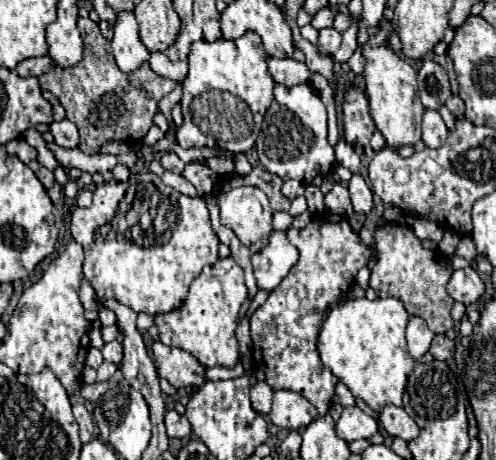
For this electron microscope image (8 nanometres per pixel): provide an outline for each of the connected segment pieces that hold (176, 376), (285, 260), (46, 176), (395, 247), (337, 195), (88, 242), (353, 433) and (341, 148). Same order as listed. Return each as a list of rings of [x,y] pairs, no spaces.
[[[162,342],[152,344],[152,358],[160,378],[166,378],[176,390],[186,386],[202,386],[204,380],[204,366],[198,360],[178,348],[164,346]]]
[[[274,230],[268,238],[268,244],[264,250],[252,254],[252,266],[254,266],[254,276],[258,280],[258,288],[264,290],[274,290],[282,278],[290,272],[290,268],[298,260],[298,250],[288,242],[286,232]]]
[[[32,160],[28,166],[34,170],[34,174],[36,174],[36,176],[38,176],[38,180],[44,184],[44,188],[46,188],[46,190],[48,190],[48,188],[52,188],[52,184],[54,184],[54,176],[52,176],[52,172],[50,172],[48,168],[44,168],[38,160]]]
[[[386,222],[386,226],[380,226],[374,234],[374,240],[376,264],[370,272],[370,288],[378,290],[380,298],[394,296],[402,300],[408,314],[424,318],[434,334],[444,334],[446,330],[450,330],[450,310],[454,300],[446,292],[446,282],[452,274],[446,256],[440,250],[422,248],[420,240],[412,234],[412,230],[398,222]]]
[[[340,182],[334,184],[334,188],[324,196],[324,204],[328,208],[328,212],[332,214],[340,214],[340,216],[352,216],[352,204],[350,204],[350,196],[348,196],[348,188],[342,186]]]
[[[152,172],[132,174],[128,184],[108,182],[94,190],[94,202],[90,208],[76,208],[70,224],[72,236],[84,246],[84,276],[96,290],[98,298],[114,298],[134,312],[146,312],[150,316],[172,312],[182,306],[188,296],[190,282],[200,274],[204,266],[218,260],[218,238],[210,228],[206,202],[196,196],[184,196],[162,184]]]
[[[358,406],[344,408],[340,420],[336,422],[336,434],[346,442],[370,438],[376,432],[378,432],[378,420],[374,416],[362,412]]]
[[[338,140],[338,144],[336,144],[336,160],[340,166],[346,166],[352,174],[360,172],[360,158],[352,150],[352,146],[348,146],[348,142],[344,142],[344,140]]]

